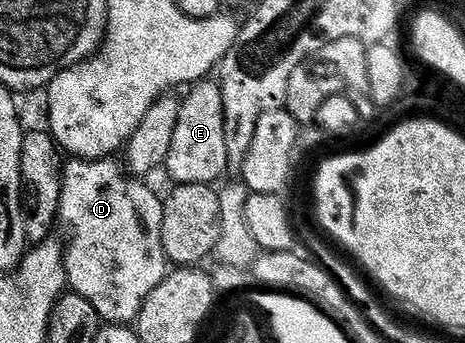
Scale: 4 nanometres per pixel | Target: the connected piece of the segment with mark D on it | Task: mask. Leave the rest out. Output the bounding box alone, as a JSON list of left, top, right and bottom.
[57,159,169,327]

